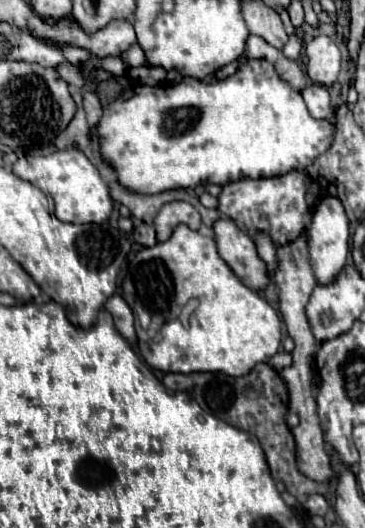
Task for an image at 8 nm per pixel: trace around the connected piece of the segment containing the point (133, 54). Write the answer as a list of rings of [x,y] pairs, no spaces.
[[[134,43],[128,51],[124,51],[122,55],[120,55],[120,59],[126,63],[126,65],[130,65],[130,67],[140,67],[140,65],[144,65],[144,53],[142,53],[142,49]]]

